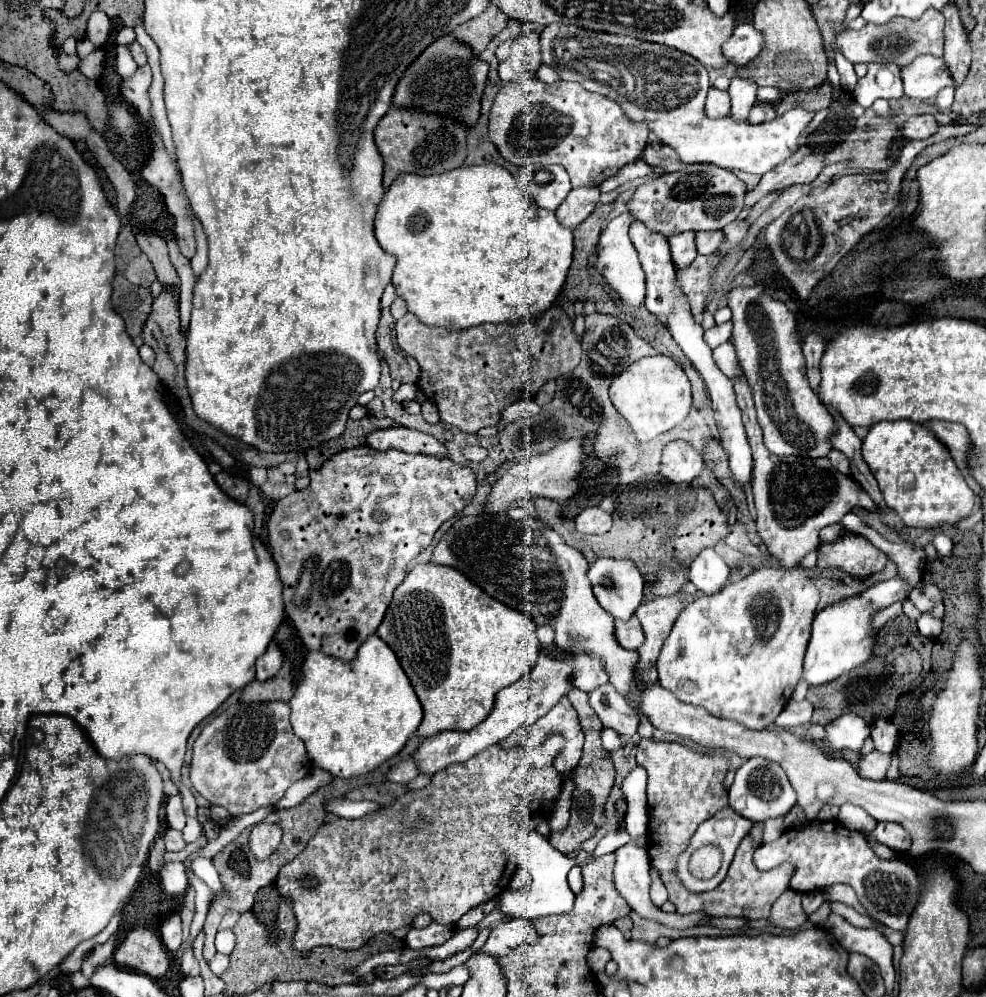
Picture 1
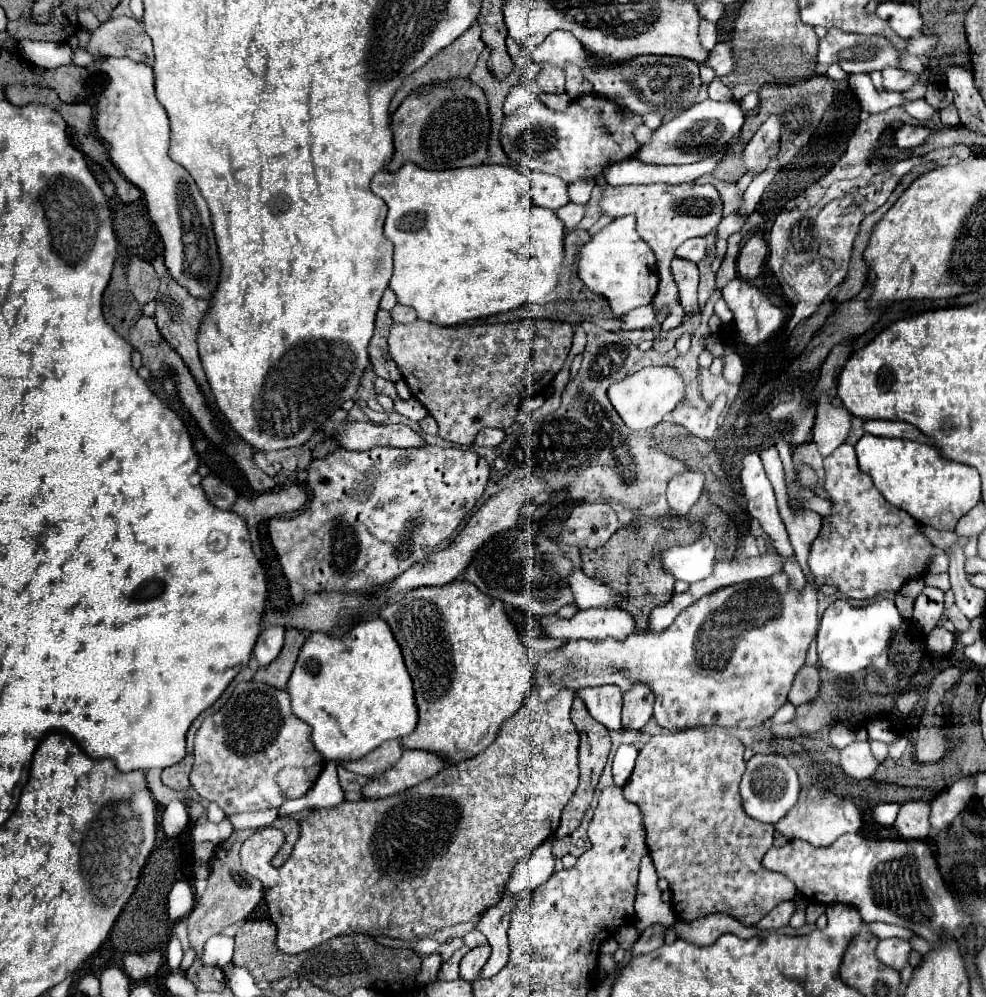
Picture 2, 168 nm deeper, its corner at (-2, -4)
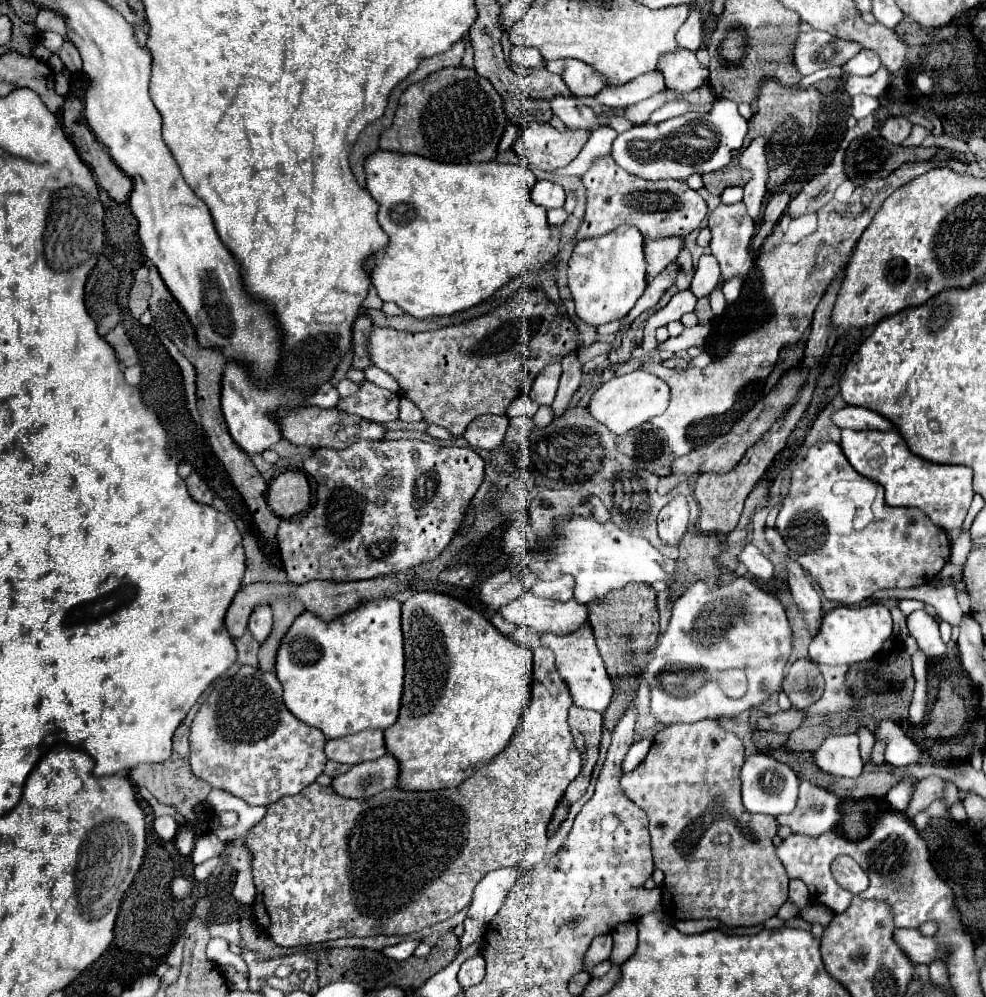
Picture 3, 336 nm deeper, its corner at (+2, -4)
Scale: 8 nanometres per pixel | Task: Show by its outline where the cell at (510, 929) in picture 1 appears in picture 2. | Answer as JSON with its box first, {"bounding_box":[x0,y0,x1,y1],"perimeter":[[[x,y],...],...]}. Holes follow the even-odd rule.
{"bounding_box":[460,943,492,981],"perimeter":[[[486,943],[486,945],[480,945],[480,947],[476,947],[476,949],[472,949],[472,951],[468,951],[464,957],[462,957],[462,961],[460,961],[460,977],[462,979],[466,979],[466,981],[476,981],[476,977],[478,977],[478,971],[482,969],[482,965],[488,961],[488,957],[490,957],[490,951],[492,951],[492,947]]]}

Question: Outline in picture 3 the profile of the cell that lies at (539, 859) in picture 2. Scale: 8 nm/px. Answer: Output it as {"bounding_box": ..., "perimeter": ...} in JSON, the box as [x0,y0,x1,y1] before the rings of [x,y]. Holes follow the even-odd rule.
{"bounding_box":[456,867,520,953],"perimeter":[[[518,867],[498,869],[488,873],[480,885],[476,887],[476,893],[472,897],[472,905],[468,909],[468,915],[464,919],[464,933],[458,939],[456,953],[462,953],[466,947],[482,939],[484,927],[488,927],[488,921],[492,921],[494,913],[498,913],[500,905],[504,903],[504,897],[508,895],[508,889],[512,887],[512,881],[520,877]]]}

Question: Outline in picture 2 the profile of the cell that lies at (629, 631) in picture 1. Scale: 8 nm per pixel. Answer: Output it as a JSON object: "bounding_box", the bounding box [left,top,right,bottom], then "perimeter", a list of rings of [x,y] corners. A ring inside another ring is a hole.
{"bounding_box":[540,609,638,641],"perimeter":[[[586,609],[578,611],[570,621],[554,619],[554,615],[550,615],[542,617],[540,623],[546,629],[548,637],[568,639],[568,641],[578,641],[578,639],[602,641],[606,637],[624,641],[628,635],[638,633],[634,617],[624,609],[610,609],[610,611]]]}

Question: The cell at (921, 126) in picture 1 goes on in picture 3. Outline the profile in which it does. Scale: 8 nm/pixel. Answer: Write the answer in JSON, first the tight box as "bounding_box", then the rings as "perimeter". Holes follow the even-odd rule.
{"bounding_box":[880,117,912,145],"perimeter":[[[890,117],[884,121],[884,125],[880,127],[880,135],[884,139],[888,139],[894,145],[900,145],[908,135],[910,135],[912,123],[904,117]]]}

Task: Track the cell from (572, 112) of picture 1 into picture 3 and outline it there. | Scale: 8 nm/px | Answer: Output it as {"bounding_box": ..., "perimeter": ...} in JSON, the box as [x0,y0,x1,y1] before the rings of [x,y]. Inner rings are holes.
{"bounding_box":[512,123,588,171],"perimeter":[[[532,123],[522,131],[518,143],[514,143],[512,149],[536,167],[554,171],[566,167],[582,151],[586,141],[588,133],[572,129],[560,133],[548,123]]]}

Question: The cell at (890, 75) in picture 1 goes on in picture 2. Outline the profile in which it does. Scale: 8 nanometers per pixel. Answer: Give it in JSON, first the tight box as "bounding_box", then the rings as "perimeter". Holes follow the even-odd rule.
{"bounding_box":[906,99,936,121],"perimeter":[[[916,99],[916,101],[906,101],[906,113],[910,113],[914,119],[918,119],[918,121],[926,121],[926,119],[930,119],[932,117],[932,113],[936,111],[934,107],[930,107],[928,103],[926,103],[926,99]]]}

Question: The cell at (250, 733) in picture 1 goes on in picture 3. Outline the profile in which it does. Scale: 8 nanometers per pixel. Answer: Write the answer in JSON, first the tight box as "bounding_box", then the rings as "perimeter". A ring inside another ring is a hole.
{"bounding_box":[190,665,326,805],"perimeter":[[[242,665],[238,669],[236,675],[232,677],[220,677],[212,689],[212,693],[208,695],[208,699],[200,705],[194,721],[192,721],[192,727],[190,727],[190,765],[192,765],[192,771],[196,773],[196,777],[200,777],[202,781],[208,781],[212,787],[216,789],[224,789],[240,799],[244,799],[246,803],[250,805],[270,805],[272,801],[278,801],[278,797],[284,797],[284,795],[296,795],[300,793],[304,787],[308,787],[310,783],[316,781],[316,777],[324,771],[324,763],[326,763],[326,755],[324,755],[324,745],[326,745],[326,737],[324,733],[320,733],[318,729],[312,729],[308,727],[306,723],[302,723],[300,719],[296,719],[288,709],[286,705],[282,703],[282,685],[280,681],[274,677],[274,673],[270,671],[260,671],[256,667],[250,667],[250,665]]]}

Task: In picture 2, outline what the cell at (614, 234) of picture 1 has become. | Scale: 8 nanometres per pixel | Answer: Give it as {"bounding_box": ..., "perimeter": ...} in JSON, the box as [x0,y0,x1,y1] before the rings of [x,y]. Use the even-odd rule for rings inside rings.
{"bounding_box":[578,217,658,315],"perimeter":[[[634,217],[614,219],[602,231],[592,235],[592,239],[580,251],[578,275],[590,291],[608,299],[616,315],[626,315],[632,309],[650,305],[658,289],[656,257],[644,239],[636,233]]]}

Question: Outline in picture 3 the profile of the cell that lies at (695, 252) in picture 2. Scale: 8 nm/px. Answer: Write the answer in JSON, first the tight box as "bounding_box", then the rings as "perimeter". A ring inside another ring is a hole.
{"bounding_box":[644,237,684,281],"perimeter":[[[660,237],[660,239],[646,239],[644,255],[646,262],[646,279],[652,281],[666,265],[676,261],[678,253],[682,251],[684,243],[680,237]]]}

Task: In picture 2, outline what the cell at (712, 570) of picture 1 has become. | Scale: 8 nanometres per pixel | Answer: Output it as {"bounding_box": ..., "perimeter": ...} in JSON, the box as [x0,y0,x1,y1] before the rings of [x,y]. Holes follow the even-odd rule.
{"bounding_box":[662,537,716,583],"perimeter":[[[708,537],[684,547],[672,547],[662,553],[664,569],[670,571],[678,581],[696,583],[712,575],[716,559],[714,559],[714,543]]]}

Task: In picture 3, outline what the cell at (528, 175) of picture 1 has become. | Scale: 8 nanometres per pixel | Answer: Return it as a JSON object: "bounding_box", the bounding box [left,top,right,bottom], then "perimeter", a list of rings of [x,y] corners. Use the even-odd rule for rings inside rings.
{"bounding_box":[532,181,564,209],"perimeter":[[[536,181],[532,189],[532,199],[544,209],[554,209],[564,205],[564,189],[554,181]]]}

